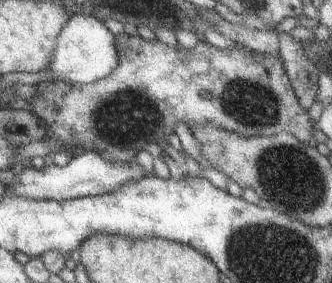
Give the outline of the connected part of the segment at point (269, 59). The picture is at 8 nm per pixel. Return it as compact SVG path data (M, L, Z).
M124 32L122 34L115 34L114 40L117 44L118 62L115 69L106 76L92 81L91 83L82 84L68 84L60 81L48 81L36 84L39 95L34 95L27 99L30 103L30 112L41 122L47 124L45 128L48 130L47 138L63 141L68 145L83 144L82 149L76 149L76 154L81 151L92 151L98 153L106 160L125 161L133 159L135 161L136 152L143 150L145 143L157 143L162 141L167 143L168 134L173 133L173 123L180 122L188 126L189 123L207 122L213 124L215 127L227 130L228 132L242 135L243 137L269 137L279 132L291 134L297 141L307 143L315 132L314 121L309 118L309 114L297 103L293 90L290 88L288 77L285 75L284 67L280 62L280 58L271 54L271 52L263 52L259 54L245 46L236 44L229 48L216 48L207 42L198 42L193 48L185 48L177 45L176 47L164 44L159 40L143 40L139 36L128 36Z

